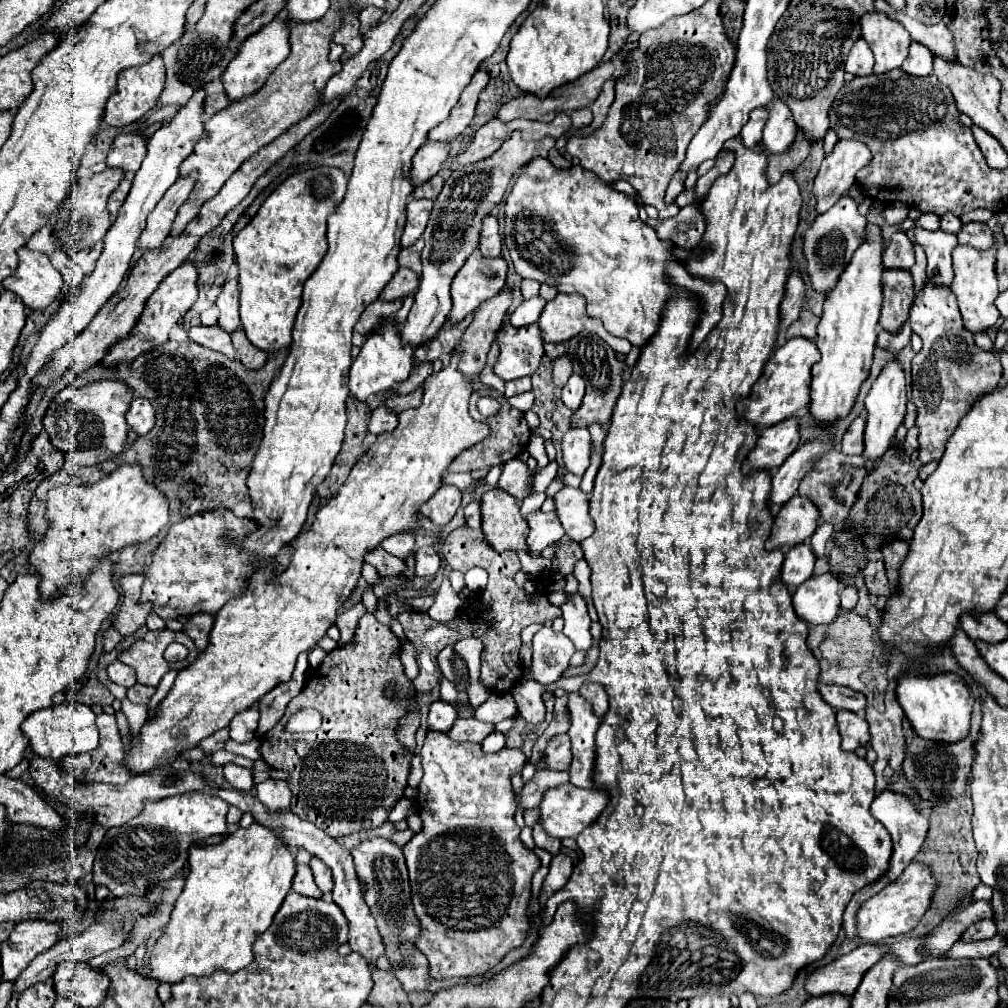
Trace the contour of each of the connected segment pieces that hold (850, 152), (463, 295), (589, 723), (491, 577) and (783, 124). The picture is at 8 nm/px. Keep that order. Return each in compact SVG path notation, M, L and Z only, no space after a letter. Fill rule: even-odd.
M840 139L822 161L814 181L816 211L824 213L832 207L856 181L856 173L872 161L870 149L856 139Z
M478 249L468 257L464 267L452 281L452 311L450 321L460 323L468 313L494 297L506 285L506 259L484 257Z
M572 693L568 699L568 709L572 717L572 727L568 731L572 739L572 765L570 765L570 783L576 787L594 789L592 769L596 763L596 729L600 727L598 717L592 713L592 707L578 695Z
M460 527L454 529L450 533L450 537L444 541L442 545L442 553L448 561L448 565L453 570L466 573L469 568L482 567L488 571L488 585L482 593L478 593L478 599L474 603L474 613L476 617L470 617L468 613L458 615L450 621L434 621L428 613L422 611L402 611L398 615L402 627L404 627L404 635L416 645L418 649L418 665L420 665L420 675L414 679L414 685L418 689L418 693L430 693L432 689L440 687L440 667L438 667L438 653L444 647L454 647L460 639L464 637L478 637L484 643L484 651L482 651L482 667L480 667L480 683L486 689L494 689L494 691L510 691L520 679L522 679L522 665L518 659L518 651L520 651L520 631L532 623L552 623L554 619L560 617L560 607L552 605L548 601L548 593L540 593L540 595L530 595L526 593L524 587L518 587L514 581L516 571L520 569L520 559L516 557L516 553L508 551L508 553L498 553L492 549L492 545L488 545L488 541L484 541L484 533L480 529L470 529L470 527ZM422 659L430 659L428 669L424 667L426 661L422 663Z
M772 99L768 103L768 109L770 109L770 117L764 127L762 143L770 153L784 153L784 149L788 149L788 145L794 143L798 127L784 101Z

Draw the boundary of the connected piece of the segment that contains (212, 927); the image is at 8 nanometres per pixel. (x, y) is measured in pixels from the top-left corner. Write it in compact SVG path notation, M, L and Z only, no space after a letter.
M252 823L250 827L238 827L218 845L190 845L190 873L186 877L186 885L182 895L176 899L170 923L166 931L156 941L154 951L150 955L150 977L158 981L178 983L188 975L210 975L218 969L238 971L252 963L252 943L260 933L264 933L276 911L280 909L284 897L292 887L292 879L296 875L296 859L288 851L288 847L276 837L276 833L268 827Z

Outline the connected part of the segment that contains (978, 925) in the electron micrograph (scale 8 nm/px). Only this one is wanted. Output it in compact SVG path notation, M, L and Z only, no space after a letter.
M980 919L964 931L962 939L964 941L982 941L982 939L988 939L988 937L994 937L994 935L996 935L994 921L992 919Z

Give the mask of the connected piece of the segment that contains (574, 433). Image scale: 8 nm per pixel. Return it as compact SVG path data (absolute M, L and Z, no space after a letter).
M570 429L562 439L562 459L570 473L584 475L590 465L590 433L588 429Z

